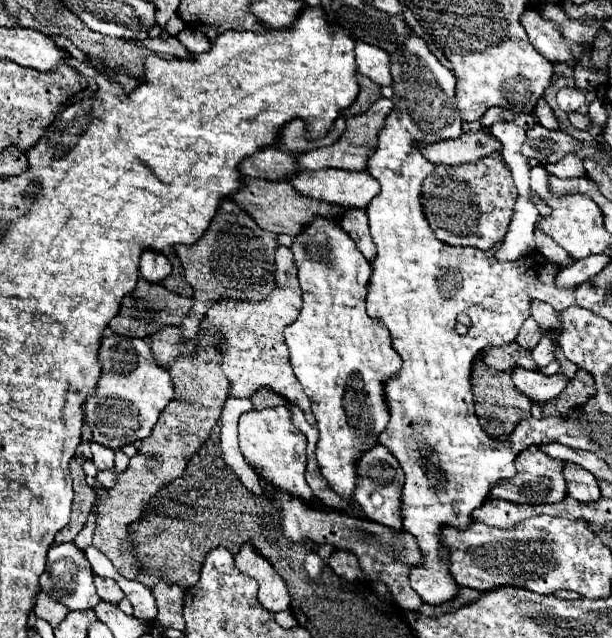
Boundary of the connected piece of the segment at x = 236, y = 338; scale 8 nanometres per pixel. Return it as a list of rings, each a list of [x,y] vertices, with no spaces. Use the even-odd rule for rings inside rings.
[[[278,247],[276,251],[276,279],[278,289],[270,293],[270,299],[254,303],[254,301],[230,301],[222,299],[214,307],[210,307],[206,319],[202,321],[202,331],[212,333],[220,339],[218,347],[224,355],[224,373],[230,381],[230,397],[250,397],[258,389],[268,387],[274,393],[282,395],[290,403],[302,409],[306,421],[314,425],[314,415],[310,411],[310,399],[302,391],[292,367],[290,353],[284,341],[284,329],[296,321],[302,309],[302,291],[298,283],[298,271],[294,263],[294,255],[288,247]]]

